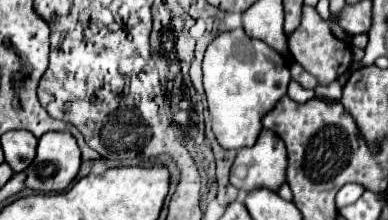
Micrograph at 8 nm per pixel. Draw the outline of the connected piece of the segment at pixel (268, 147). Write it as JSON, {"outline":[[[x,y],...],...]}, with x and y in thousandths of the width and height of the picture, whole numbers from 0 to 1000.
{"outline":[[[675,582],[670,627],[660,636],[655,664],[613,682],[593,773],[593,827],[619,873],[644,873],[670,845],[686,845],[711,873],[732,818],[737,818],[732,645],[722,618],[701,609],[701,591]]]}

